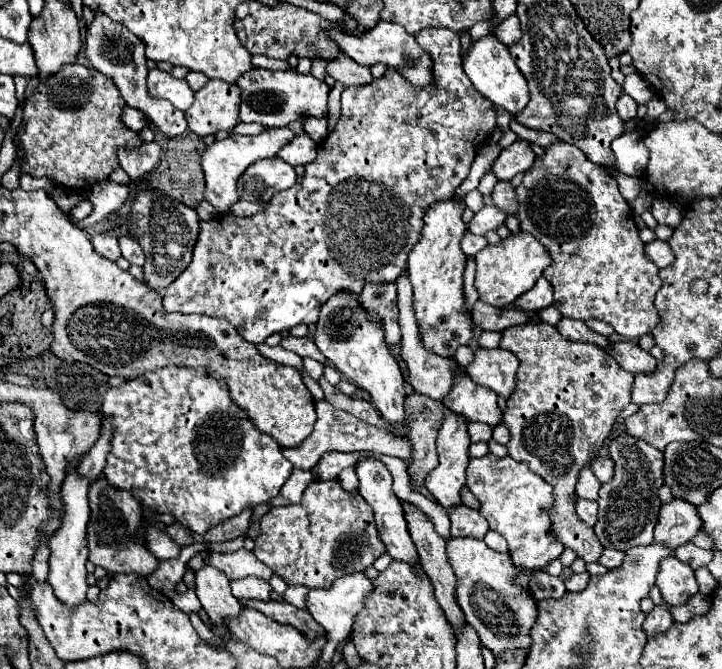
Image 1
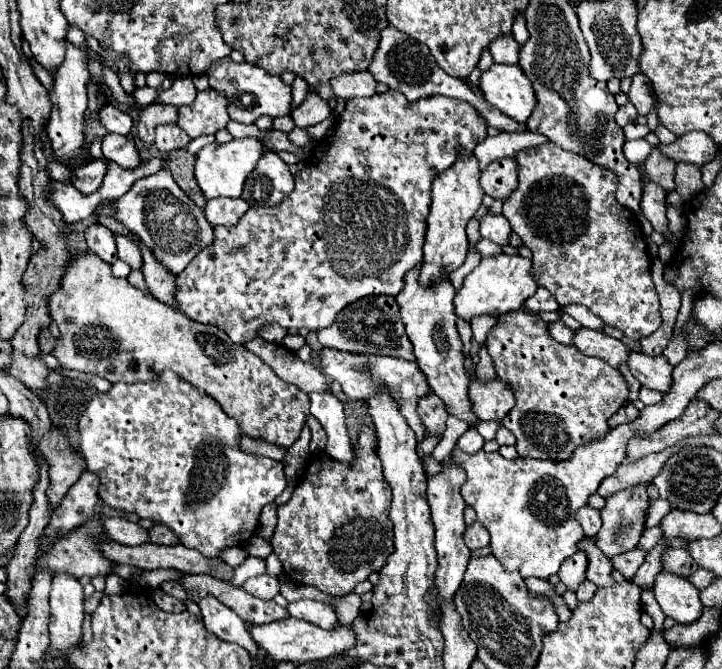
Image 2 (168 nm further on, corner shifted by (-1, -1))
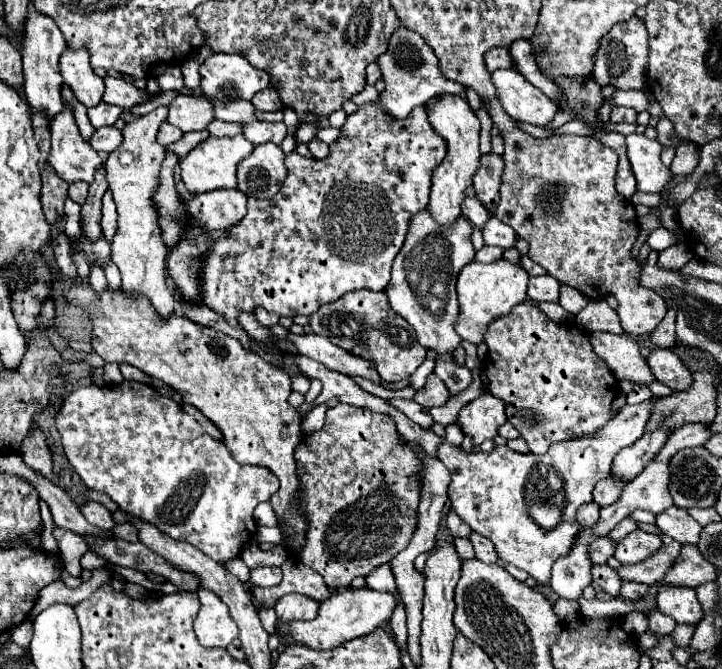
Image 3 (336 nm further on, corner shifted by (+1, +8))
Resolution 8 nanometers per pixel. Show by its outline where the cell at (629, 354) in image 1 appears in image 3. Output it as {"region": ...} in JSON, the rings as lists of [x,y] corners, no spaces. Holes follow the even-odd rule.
{"region":[[[654,349],[648,357],[648,365],[656,379],[674,391],[690,389],[692,385],[692,371],[682,363],[682,359],[672,353],[670,349]]]}

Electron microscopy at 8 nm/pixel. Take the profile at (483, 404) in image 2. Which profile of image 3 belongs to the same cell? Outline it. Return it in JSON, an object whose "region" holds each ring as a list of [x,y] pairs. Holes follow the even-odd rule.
{"region":[[[488,391],[462,407],[456,421],[464,437],[470,437],[474,441],[474,447],[482,445],[482,441],[486,439],[494,439],[502,423],[506,423],[504,403]]]}

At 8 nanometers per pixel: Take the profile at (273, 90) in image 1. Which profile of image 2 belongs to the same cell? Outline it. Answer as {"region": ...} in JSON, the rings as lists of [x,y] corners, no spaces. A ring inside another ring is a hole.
{"region":[[[220,60],[218,64],[212,64],[210,72],[210,86],[228,98],[228,114],[232,120],[242,124],[254,124],[260,116],[290,116],[292,110],[292,86],[284,84],[280,76],[272,76],[264,72],[264,68],[242,62],[236,64],[234,60]]]}

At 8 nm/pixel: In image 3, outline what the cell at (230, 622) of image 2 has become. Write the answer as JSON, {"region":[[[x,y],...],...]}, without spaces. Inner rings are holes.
{"region":[[[198,589],[200,595],[200,613],[194,619],[194,633],[198,637],[198,643],[202,643],[202,647],[228,647],[228,643],[232,643],[238,637],[238,627],[236,623],[230,619],[228,607],[218,599],[218,595],[214,595],[208,589]]]}

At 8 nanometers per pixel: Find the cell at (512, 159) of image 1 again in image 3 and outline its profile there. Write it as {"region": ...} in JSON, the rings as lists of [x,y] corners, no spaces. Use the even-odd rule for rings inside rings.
{"region":[[[482,155],[480,159],[480,169],[474,175],[474,191],[476,199],[482,201],[482,205],[494,213],[498,199],[500,199],[500,183],[502,183],[502,171],[504,171],[504,161],[500,155]]]}

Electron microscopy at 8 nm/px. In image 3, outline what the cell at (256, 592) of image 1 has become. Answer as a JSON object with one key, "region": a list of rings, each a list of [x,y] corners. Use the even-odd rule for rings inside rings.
{"region":[[[256,567],[250,573],[250,581],[258,587],[274,587],[282,581],[280,567]]]}

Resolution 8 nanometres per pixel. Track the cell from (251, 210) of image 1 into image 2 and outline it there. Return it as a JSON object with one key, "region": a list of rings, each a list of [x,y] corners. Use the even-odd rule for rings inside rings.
{"region":[[[216,198],[206,202],[204,214],[210,224],[236,224],[248,208],[248,202],[242,198]]]}

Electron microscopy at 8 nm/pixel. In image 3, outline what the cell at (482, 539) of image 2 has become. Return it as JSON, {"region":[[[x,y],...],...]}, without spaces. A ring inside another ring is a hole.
{"region":[[[472,533],[470,535],[470,541],[474,545],[476,559],[480,559],[482,563],[496,563],[498,561],[498,553],[494,551],[494,545],[486,537],[482,537],[478,533]]]}

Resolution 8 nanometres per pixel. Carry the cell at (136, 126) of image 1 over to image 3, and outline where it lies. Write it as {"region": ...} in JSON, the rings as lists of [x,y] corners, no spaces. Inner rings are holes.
{"region":[[[100,101],[96,107],[88,109],[88,119],[90,119],[94,129],[100,129],[100,127],[106,127],[106,125],[114,125],[114,121],[120,117],[120,113],[122,113],[120,107]]]}

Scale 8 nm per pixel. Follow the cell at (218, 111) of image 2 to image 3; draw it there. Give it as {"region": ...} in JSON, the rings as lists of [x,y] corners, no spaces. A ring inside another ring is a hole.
{"region":[[[178,95],[168,105],[168,123],[180,127],[184,133],[202,131],[214,119],[214,107],[206,97]]]}

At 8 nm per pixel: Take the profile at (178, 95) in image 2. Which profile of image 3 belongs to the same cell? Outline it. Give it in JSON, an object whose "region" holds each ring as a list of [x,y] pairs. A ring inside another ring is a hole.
{"region":[[[106,77],[104,81],[106,81],[106,91],[104,91],[102,101],[106,101],[106,103],[118,105],[122,109],[130,109],[130,107],[140,105],[140,103],[150,99],[148,91],[136,89],[130,81],[114,79],[114,77]]]}

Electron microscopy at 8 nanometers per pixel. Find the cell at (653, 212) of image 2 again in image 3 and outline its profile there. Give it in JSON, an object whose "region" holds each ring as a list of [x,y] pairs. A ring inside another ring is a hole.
{"region":[[[638,133],[626,135],[626,145],[628,145],[628,159],[632,163],[638,181],[638,191],[660,193],[674,177],[670,169],[664,167],[660,161],[662,145]]]}

